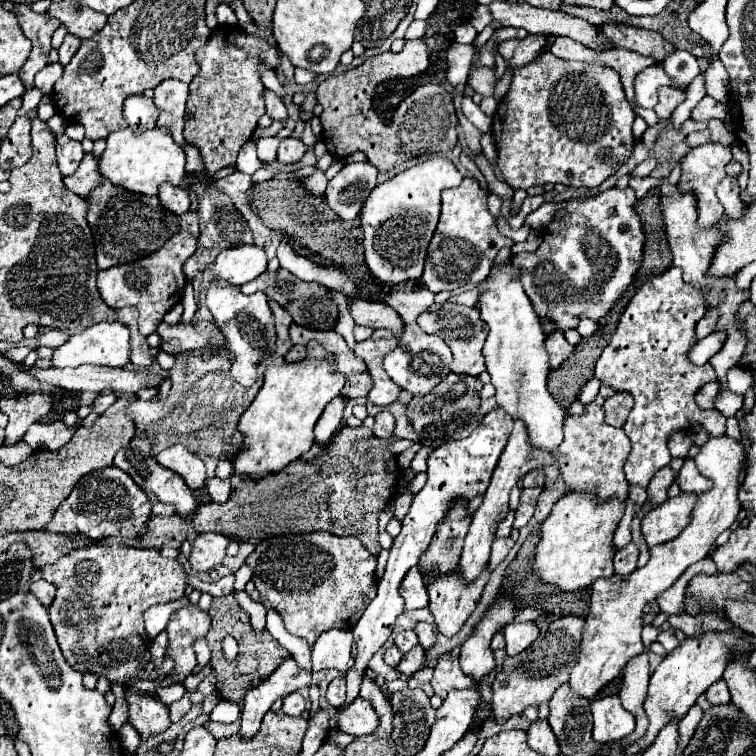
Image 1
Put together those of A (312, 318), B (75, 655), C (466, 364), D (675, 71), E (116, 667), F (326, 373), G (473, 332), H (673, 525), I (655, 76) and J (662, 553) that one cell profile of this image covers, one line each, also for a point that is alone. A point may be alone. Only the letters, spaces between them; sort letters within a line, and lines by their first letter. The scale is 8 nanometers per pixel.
A
B E
C G
D
F
H
I
J

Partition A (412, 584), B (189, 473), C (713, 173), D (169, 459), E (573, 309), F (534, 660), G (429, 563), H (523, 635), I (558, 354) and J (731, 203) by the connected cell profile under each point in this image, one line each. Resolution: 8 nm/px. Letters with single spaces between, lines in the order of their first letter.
A
B D
C
E
F
G
H
I
J

